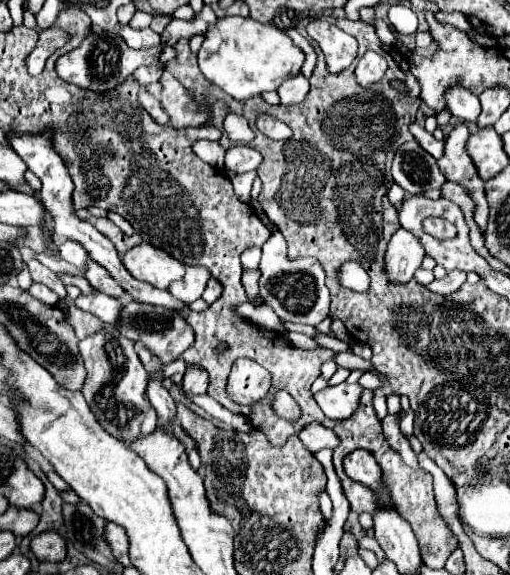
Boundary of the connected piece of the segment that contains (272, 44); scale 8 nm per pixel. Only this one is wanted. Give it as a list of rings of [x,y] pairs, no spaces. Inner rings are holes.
[[[244,17],[218,19],[206,33],[198,51],[198,65],[202,73],[224,89],[234,99],[250,99],[262,91],[276,91],[278,85],[298,75],[304,63],[304,53],[292,43],[284,29],[274,23],[260,23]]]

